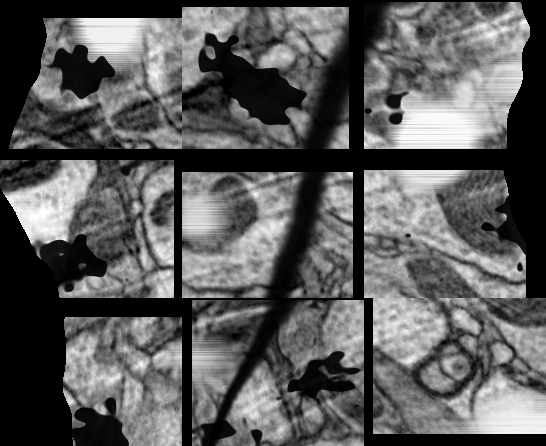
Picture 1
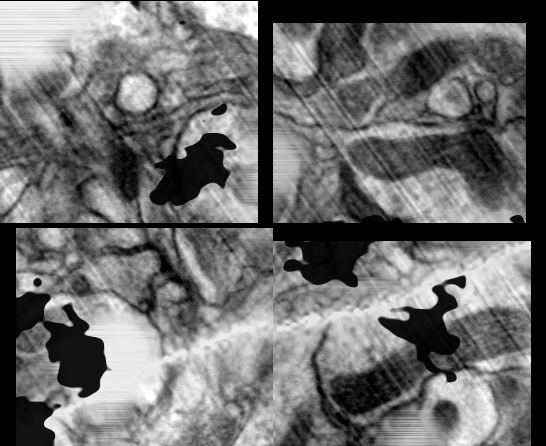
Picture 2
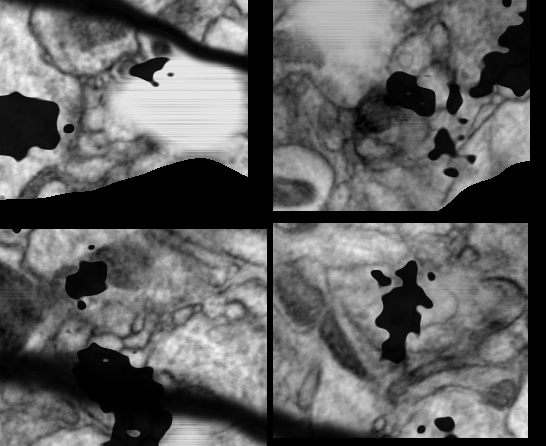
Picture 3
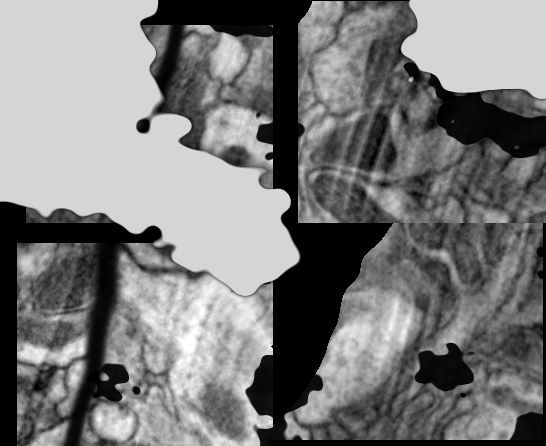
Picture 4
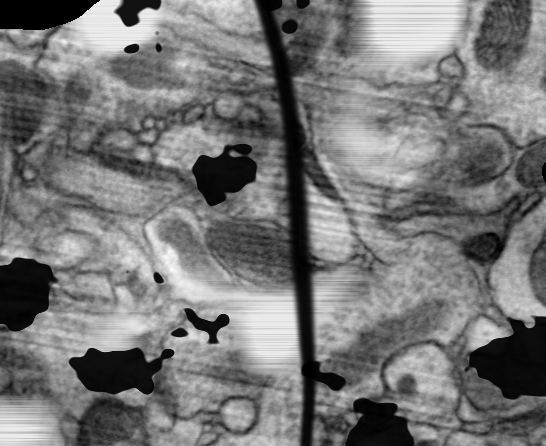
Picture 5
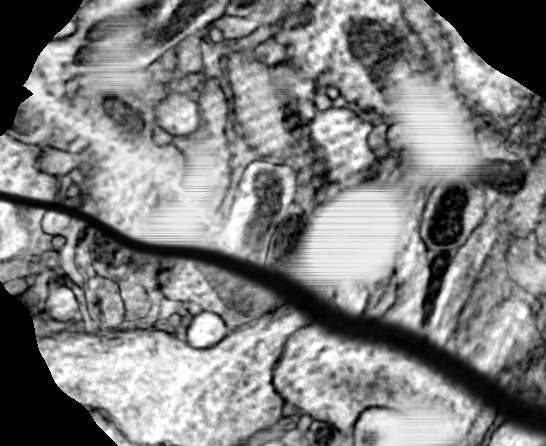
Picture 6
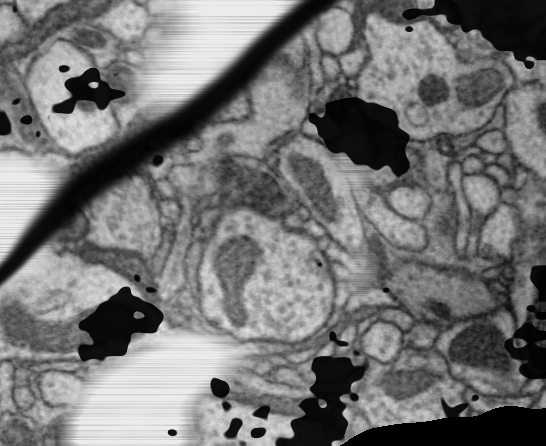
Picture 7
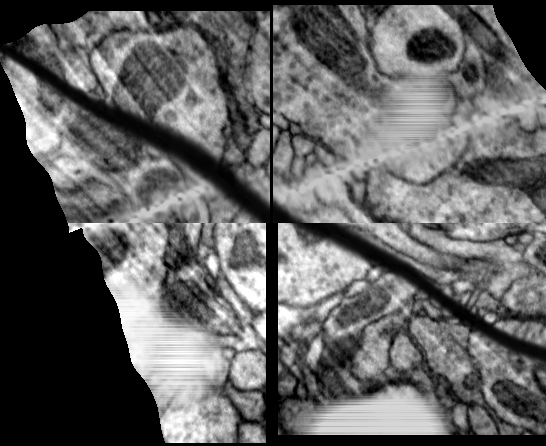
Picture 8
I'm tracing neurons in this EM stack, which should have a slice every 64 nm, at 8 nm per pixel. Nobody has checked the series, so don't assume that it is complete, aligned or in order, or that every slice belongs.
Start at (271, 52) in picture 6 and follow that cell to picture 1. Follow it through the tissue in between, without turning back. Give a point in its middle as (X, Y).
(139, 362)

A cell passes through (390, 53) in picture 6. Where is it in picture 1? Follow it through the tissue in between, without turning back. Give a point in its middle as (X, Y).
(84, 364)

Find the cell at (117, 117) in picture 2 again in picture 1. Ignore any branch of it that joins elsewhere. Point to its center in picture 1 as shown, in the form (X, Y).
(163, 360)

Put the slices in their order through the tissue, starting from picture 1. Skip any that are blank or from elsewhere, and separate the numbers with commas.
1, 8, 2, 7, 4, 3, 5, 6

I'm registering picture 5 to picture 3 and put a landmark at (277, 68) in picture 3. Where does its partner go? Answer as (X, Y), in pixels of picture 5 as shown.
(0, 377)

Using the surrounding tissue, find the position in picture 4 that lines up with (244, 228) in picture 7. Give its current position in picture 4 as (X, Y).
(43, 255)

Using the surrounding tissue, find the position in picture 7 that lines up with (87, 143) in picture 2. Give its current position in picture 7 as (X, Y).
(423, 289)

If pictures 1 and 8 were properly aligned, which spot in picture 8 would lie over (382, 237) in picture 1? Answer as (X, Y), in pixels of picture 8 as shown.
(506, 239)

